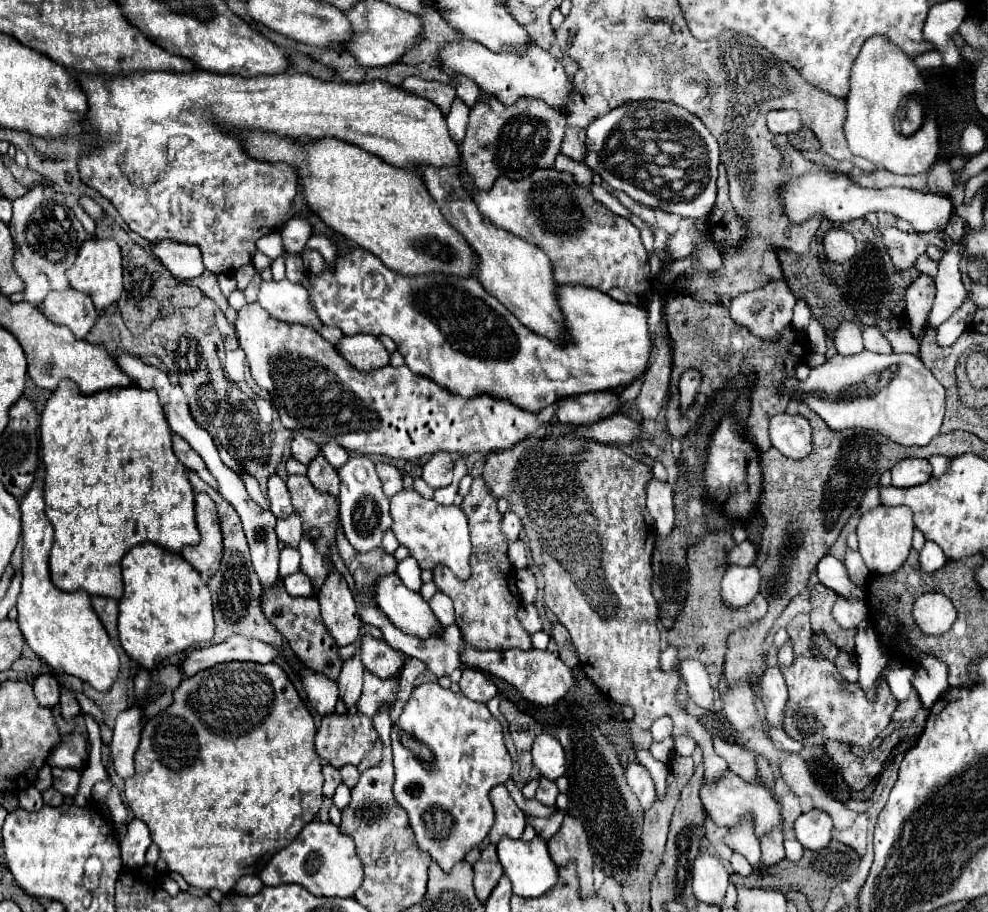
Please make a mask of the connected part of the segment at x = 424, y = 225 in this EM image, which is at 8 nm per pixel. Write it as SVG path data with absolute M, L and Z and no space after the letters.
M251 131L245 135L245 149L257 159L273 163L285 161L299 167L299 185L305 191L307 207L315 211L327 227L353 245L371 251L395 273L477 277L479 257L465 237L449 227L417 171L393 167L377 155L339 139L321 139L303 147L277 135Z

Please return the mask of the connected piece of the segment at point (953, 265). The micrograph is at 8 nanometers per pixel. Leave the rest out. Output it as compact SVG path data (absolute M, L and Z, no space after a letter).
M947 251L945 257L939 261L935 285L937 285L937 297L927 317L929 327L937 327L943 321L947 321L967 299L967 291L959 273L959 261L951 259L951 251Z

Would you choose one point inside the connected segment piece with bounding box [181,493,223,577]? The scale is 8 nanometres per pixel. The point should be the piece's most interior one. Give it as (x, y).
(206, 557)

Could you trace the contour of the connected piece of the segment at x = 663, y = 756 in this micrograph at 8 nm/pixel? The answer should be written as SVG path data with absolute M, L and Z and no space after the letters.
M669 737L669 739L661 741L661 743L653 741L651 747L649 747L649 751L651 751L651 755L653 755L655 759L659 759L661 763L667 763L667 761L673 757L673 739Z

